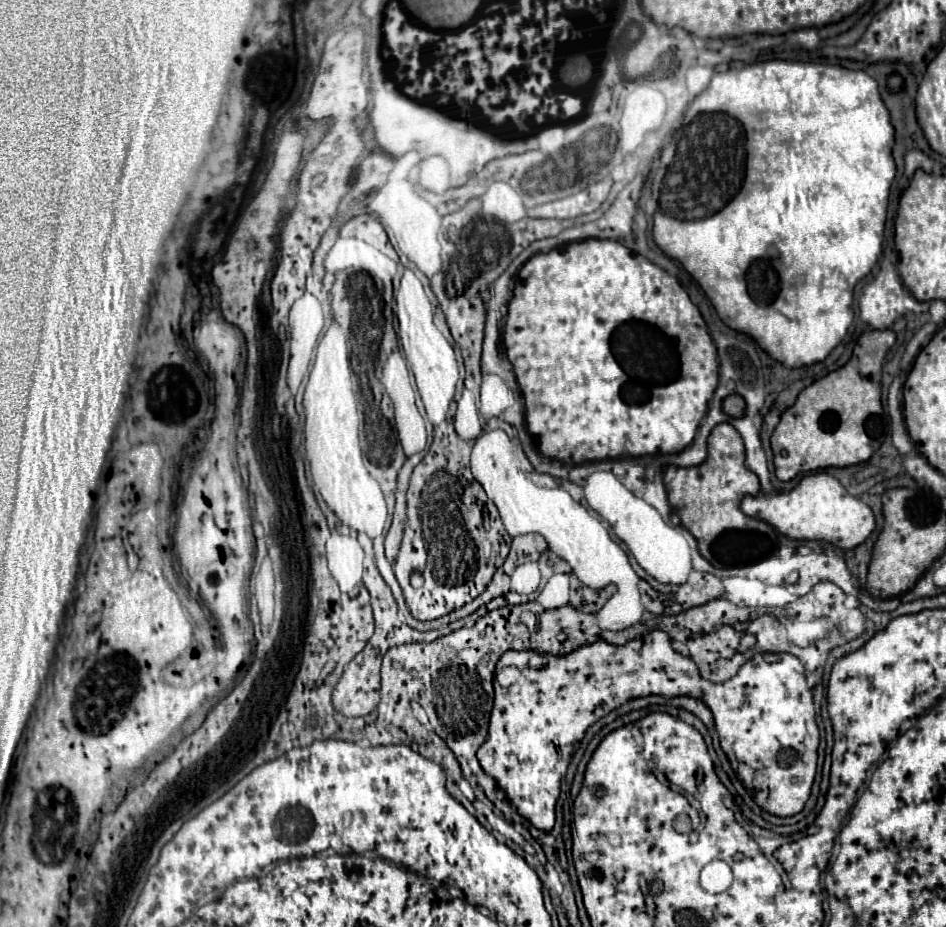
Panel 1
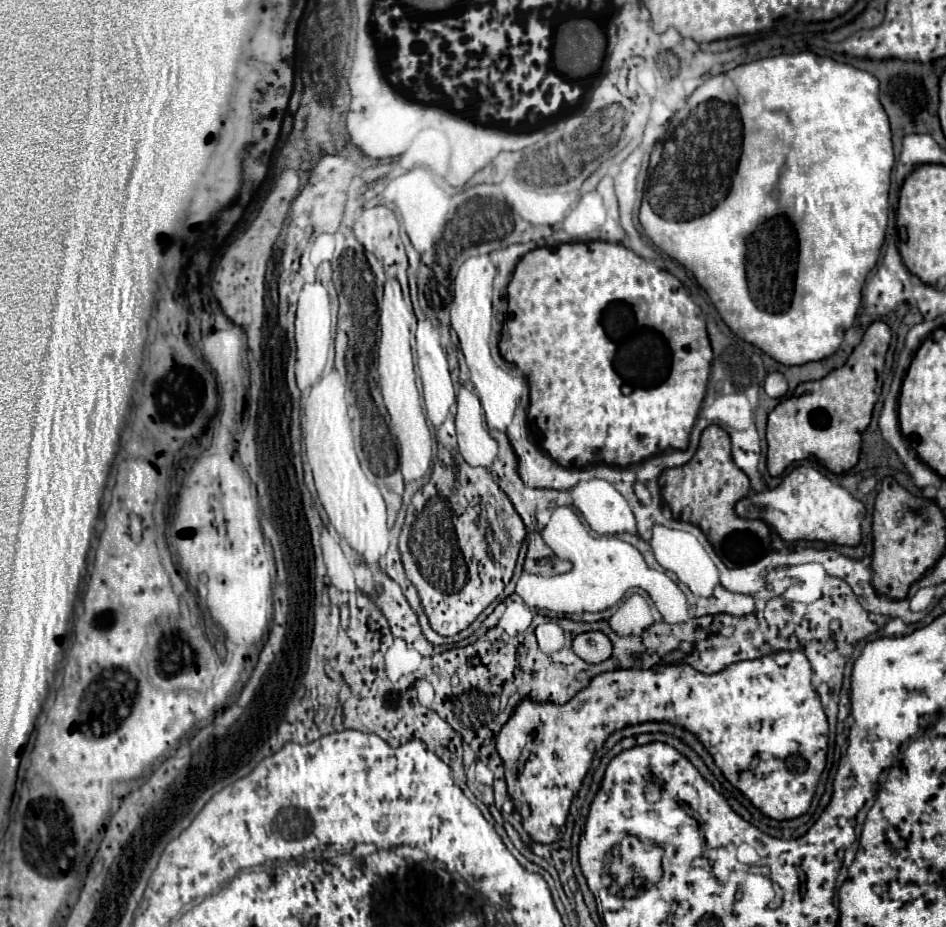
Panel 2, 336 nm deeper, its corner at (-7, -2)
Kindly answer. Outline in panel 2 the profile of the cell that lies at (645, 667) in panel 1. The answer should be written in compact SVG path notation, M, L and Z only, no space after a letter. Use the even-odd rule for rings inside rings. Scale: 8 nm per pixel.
M794 651L788 653L788 657L790 661L786 665L778 665L774 655L752 661L738 661L714 675L704 675L690 665L658 665L648 671L618 669L594 677L590 685L566 705L534 703L524 699L496 739L498 755L506 767L506 777L510 781L510 797L516 805L516 811L522 815L524 831L536 843L550 845L560 841L564 835L564 823L570 811L570 803L576 797L596 753L588 749L588 745L604 745L610 733L646 721L672 723L690 731L714 757L714 763L724 773L724 777L738 791L742 791L750 799L750 803L764 815L776 821L796 819L804 815L810 807L818 779L826 765L828 721L818 693L810 683L812 669L806 655L802 651ZM526 743L532 743L530 761L514 777L512 763Z

